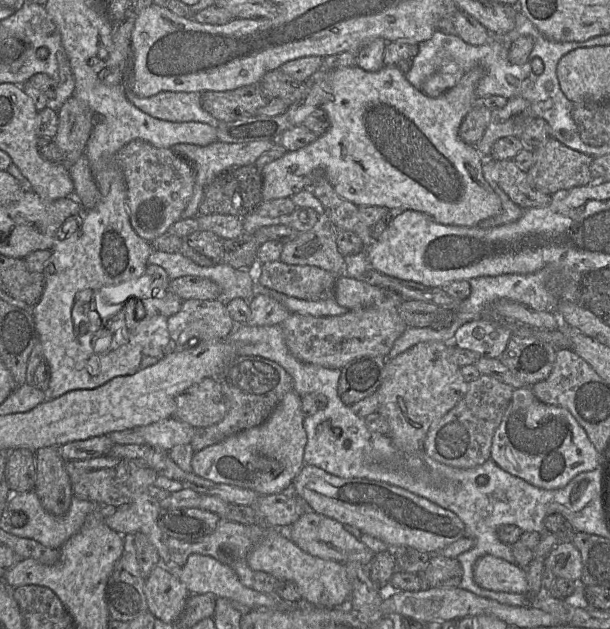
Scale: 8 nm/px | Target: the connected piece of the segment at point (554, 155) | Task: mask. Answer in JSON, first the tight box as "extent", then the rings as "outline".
{"extent":[527,137,594,196],"outline":[[[549,137],[542,145],[532,150],[535,153],[535,161],[527,171],[527,179],[534,189],[552,196],[574,187],[594,183],[590,172],[592,157],[568,148],[553,137]]]}

